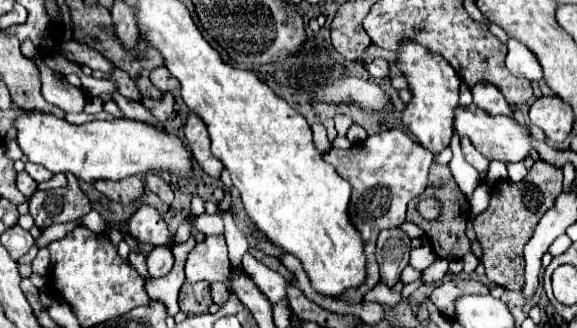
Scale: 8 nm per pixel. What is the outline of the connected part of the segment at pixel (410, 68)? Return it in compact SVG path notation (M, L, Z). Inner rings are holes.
M405 41L399 49L399 69L409 81L413 99L407 103L403 111L403 123L405 127L415 135L419 143L423 143L425 149L431 153L441 153L445 147L449 147L449 141L453 137L451 121L453 121L453 109L459 101L459 85L461 79L457 71L439 55L427 53L427 49L421 49L421 45L415 45L413 41Z

